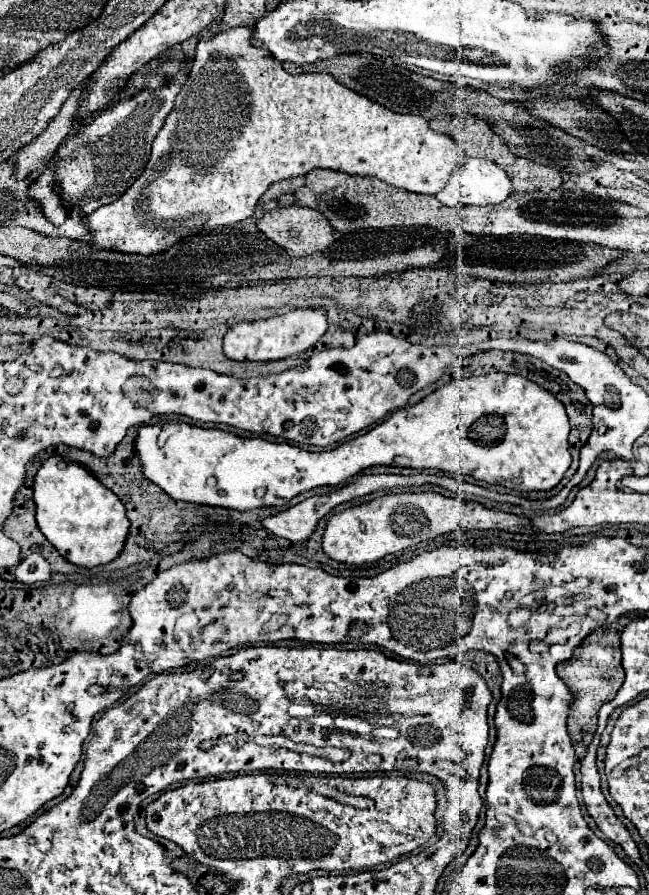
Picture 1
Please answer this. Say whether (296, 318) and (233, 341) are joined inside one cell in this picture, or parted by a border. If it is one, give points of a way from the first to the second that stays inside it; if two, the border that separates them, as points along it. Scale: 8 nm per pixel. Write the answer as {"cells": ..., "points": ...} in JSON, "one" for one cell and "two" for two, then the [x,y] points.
{"cells":"one","points":[[265,328]]}

